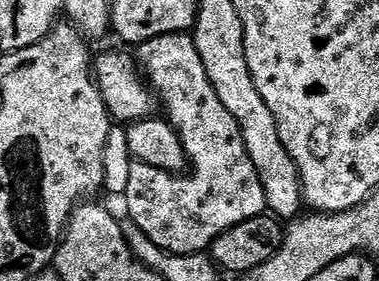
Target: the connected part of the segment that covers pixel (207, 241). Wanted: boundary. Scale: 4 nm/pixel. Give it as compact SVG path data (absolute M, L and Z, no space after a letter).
M167 33L140 44L139 51L140 66L150 80L199 79L201 83L155 83L153 88L162 102L189 101L189 121L195 127L207 129L208 147L188 146L191 170L179 175L133 162L123 196L129 210L127 219L139 225L159 249L172 255L195 255L212 248L219 233L251 217L266 214L263 181L259 181L259 173L255 173L255 165L251 165L238 122L219 99L214 86L205 81L207 69L203 69L203 61L199 61L192 34Z

